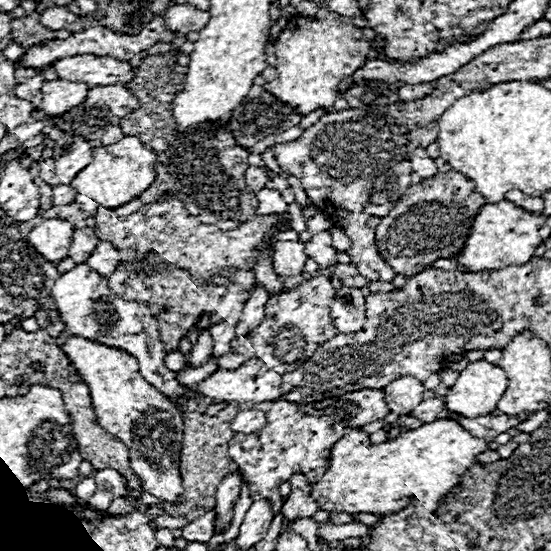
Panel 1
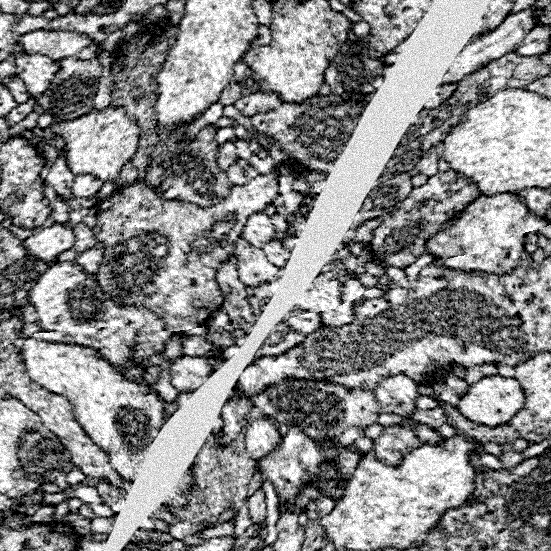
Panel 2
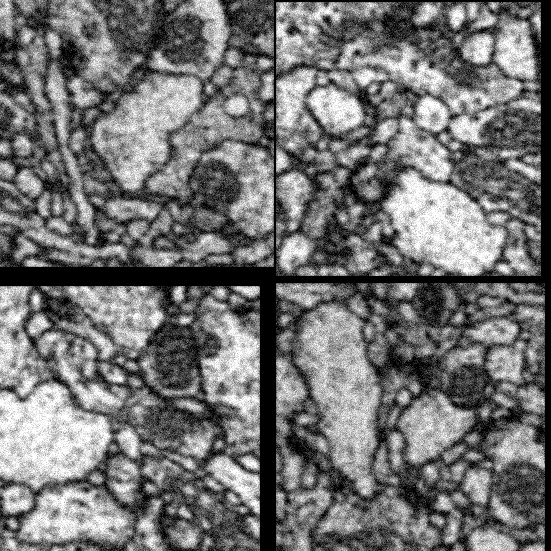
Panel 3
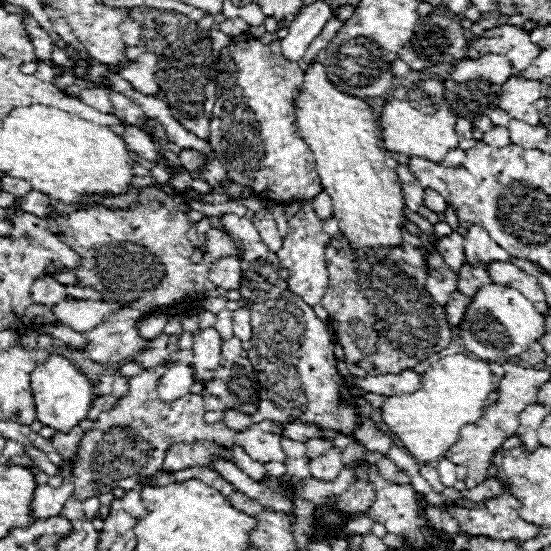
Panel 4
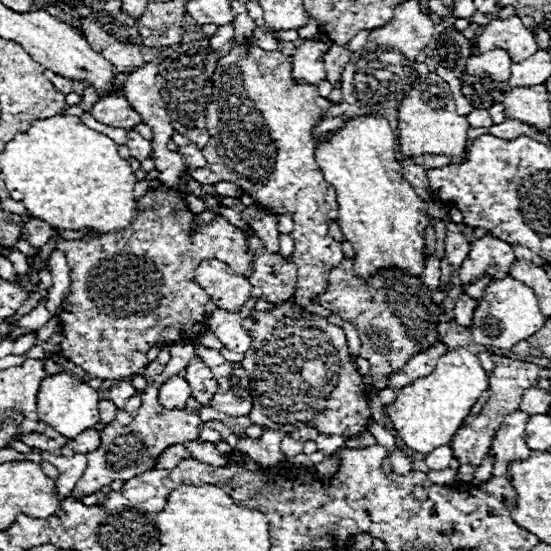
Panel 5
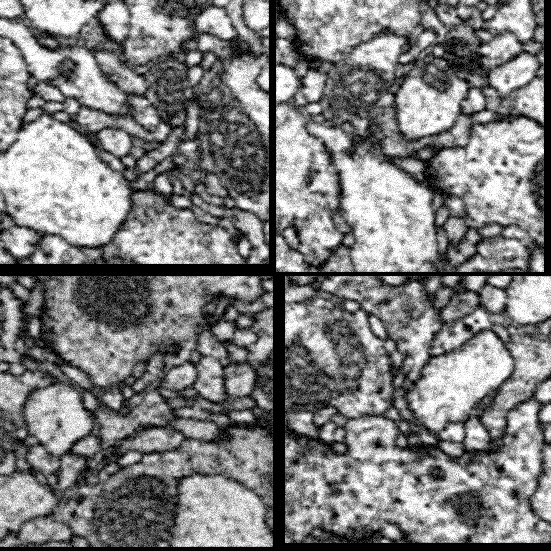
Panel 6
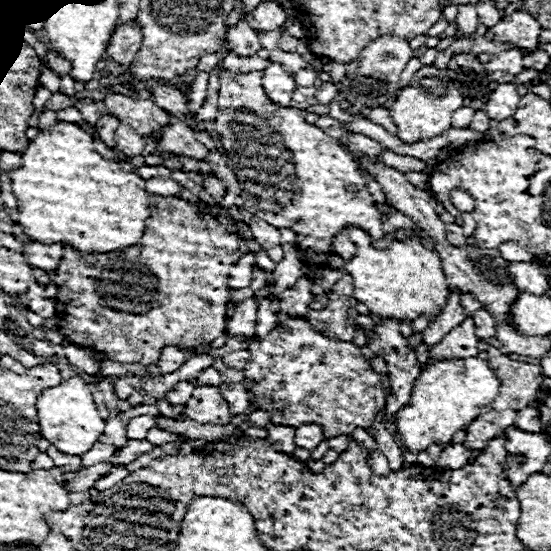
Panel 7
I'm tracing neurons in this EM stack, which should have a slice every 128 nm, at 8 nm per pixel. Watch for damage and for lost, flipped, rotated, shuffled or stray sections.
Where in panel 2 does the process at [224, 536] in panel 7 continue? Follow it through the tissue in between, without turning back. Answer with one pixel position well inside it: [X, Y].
[383, 508]

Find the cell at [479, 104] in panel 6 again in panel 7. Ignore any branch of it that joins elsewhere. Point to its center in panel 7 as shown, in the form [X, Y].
[459, 121]

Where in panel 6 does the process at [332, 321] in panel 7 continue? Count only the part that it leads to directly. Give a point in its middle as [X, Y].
[409, 317]

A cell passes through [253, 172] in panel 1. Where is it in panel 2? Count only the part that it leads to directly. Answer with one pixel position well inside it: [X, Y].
[225, 155]

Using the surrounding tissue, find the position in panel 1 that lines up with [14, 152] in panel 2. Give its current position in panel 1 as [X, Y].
[6, 155]

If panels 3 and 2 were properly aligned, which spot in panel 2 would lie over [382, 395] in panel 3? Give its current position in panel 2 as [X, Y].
[161, 86]

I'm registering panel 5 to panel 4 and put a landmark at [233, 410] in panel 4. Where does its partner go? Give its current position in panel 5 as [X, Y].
[234, 419]

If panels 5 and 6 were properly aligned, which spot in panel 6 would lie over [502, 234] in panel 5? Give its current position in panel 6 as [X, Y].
[503, 219]

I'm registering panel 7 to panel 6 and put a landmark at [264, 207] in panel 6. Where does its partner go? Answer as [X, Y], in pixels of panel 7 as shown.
[279, 207]

